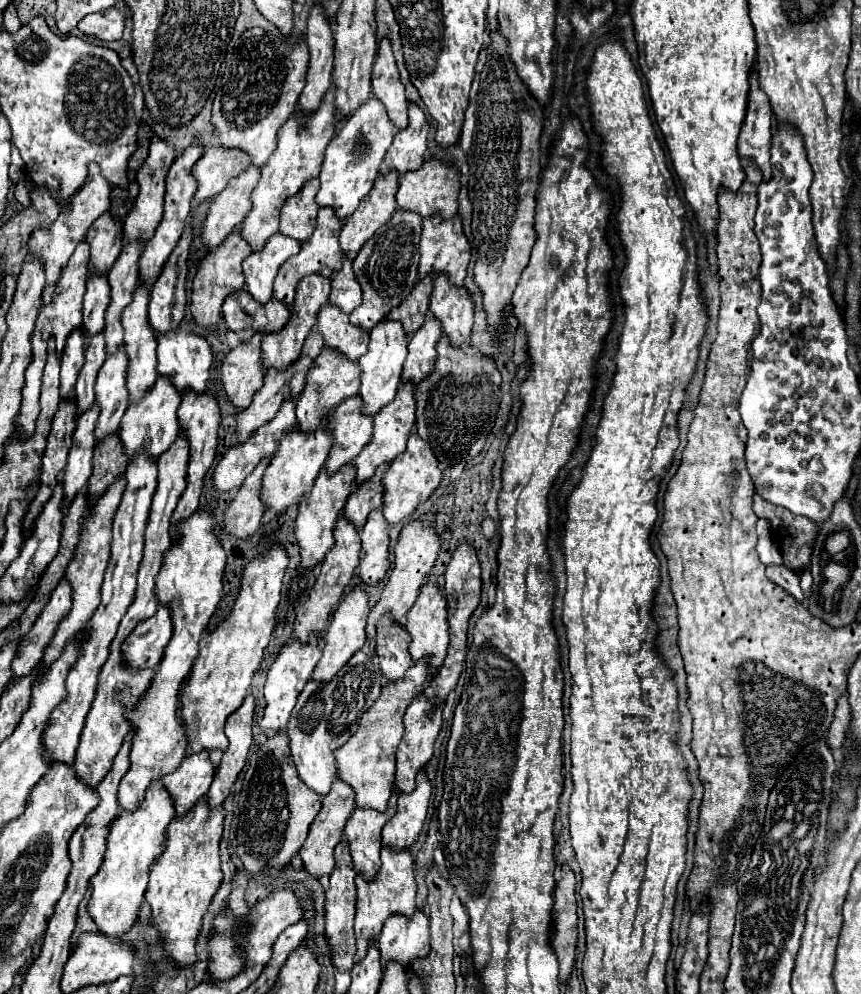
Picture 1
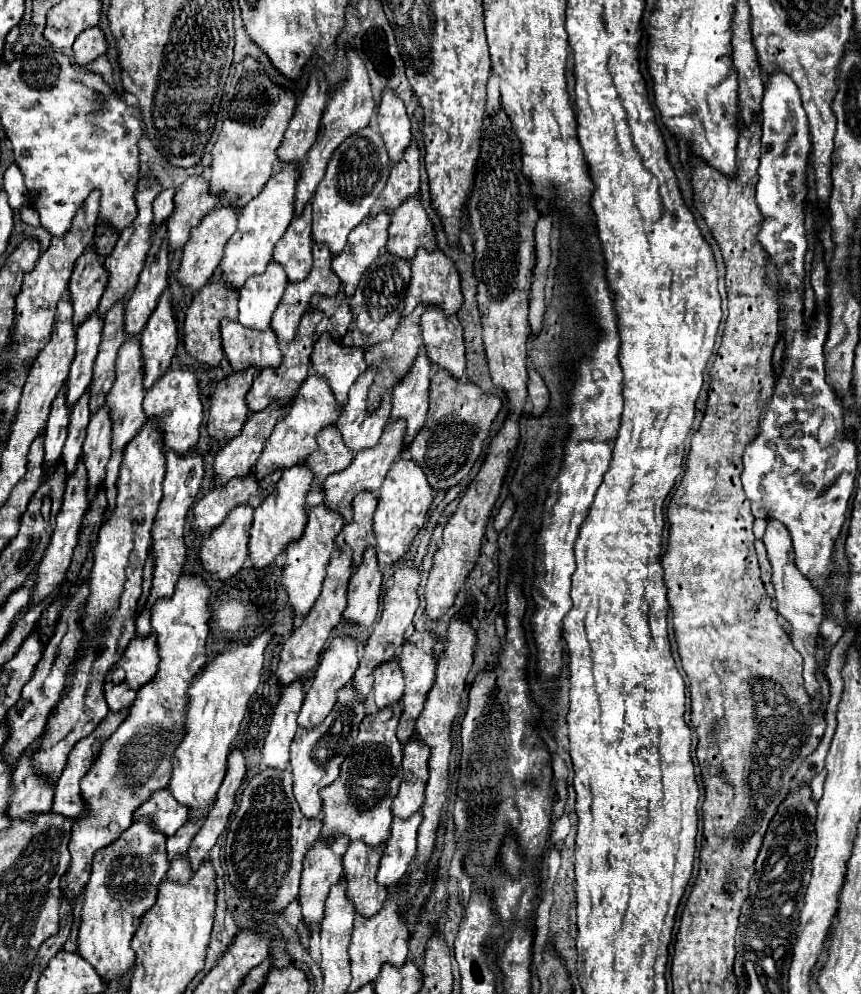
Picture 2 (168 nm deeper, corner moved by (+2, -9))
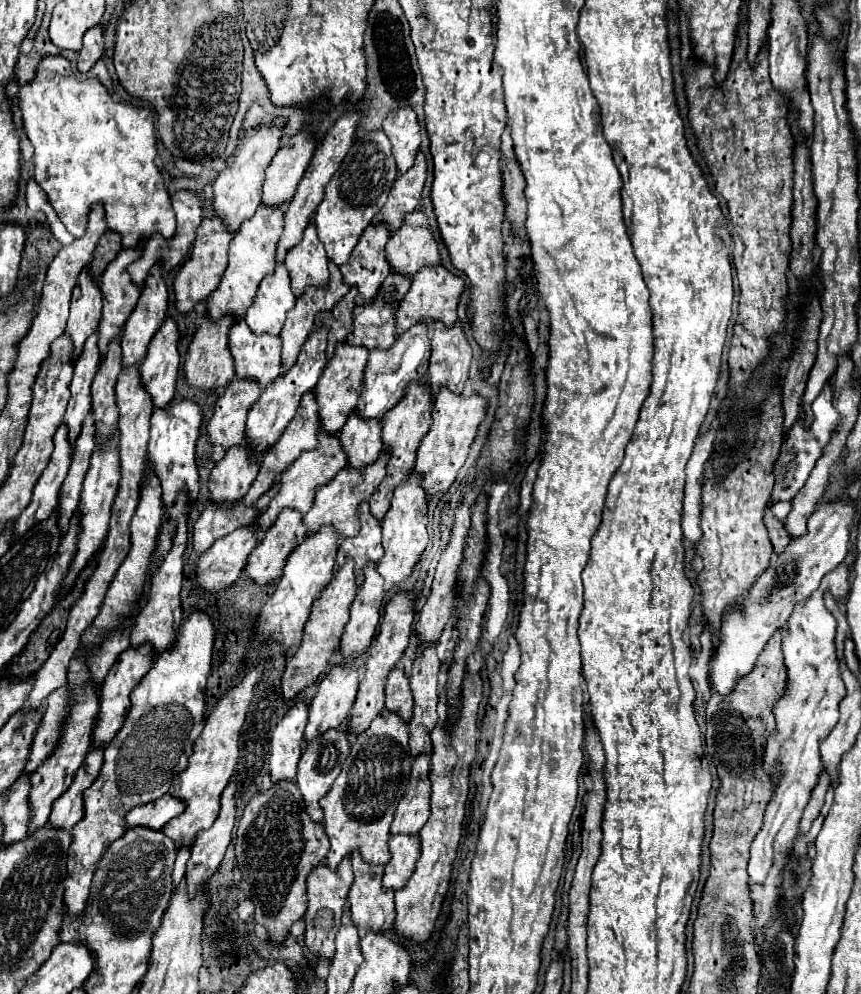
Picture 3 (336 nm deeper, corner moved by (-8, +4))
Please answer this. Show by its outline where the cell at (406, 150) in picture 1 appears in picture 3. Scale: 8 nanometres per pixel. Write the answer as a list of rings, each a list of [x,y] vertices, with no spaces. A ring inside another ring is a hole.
[[[422,152],[416,154],[416,162],[406,174],[400,174],[388,194],[388,202],[374,216],[376,222],[386,222],[390,230],[396,230],[402,224],[406,212],[412,212],[420,204],[422,188],[426,184],[426,158]]]

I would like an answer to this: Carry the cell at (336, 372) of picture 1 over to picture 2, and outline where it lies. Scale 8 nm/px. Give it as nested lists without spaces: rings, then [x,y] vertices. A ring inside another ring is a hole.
[[[312,373],[304,385],[298,389],[292,405],[288,407],[286,417],[282,417],[272,435],[266,439],[264,451],[256,461],[256,479],[264,479],[266,475],[274,473],[276,469],[286,469],[292,467],[300,461],[304,461],[308,455],[312,455],[316,451],[316,435],[318,431],[322,431],[324,427],[332,425],[336,421],[336,415],[340,415],[340,411],[336,411],[336,407],[332,407],[332,391],[328,391],[328,387],[324,387],[324,379],[320,379],[316,373]]]

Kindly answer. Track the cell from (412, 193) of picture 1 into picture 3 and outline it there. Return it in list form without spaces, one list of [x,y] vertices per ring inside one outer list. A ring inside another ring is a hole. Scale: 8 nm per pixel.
[[[424,210],[406,214],[402,226],[390,234],[386,244],[386,258],[400,274],[412,276],[422,266],[440,264],[438,244]]]

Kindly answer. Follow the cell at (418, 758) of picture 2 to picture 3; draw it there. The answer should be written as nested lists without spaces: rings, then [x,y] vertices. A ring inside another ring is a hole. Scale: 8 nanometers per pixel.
[[[420,754],[414,760],[412,774],[408,778],[408,790],[402,796],[394,822],[392,822],[392,832],[394,834],[410,834],[410,832],[420,832],[420,828],[426,824],[430,816],[430,754]]]

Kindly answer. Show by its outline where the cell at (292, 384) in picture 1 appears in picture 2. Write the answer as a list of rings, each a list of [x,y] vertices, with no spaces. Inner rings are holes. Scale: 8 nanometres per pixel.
[[[268,407],[268,411],[248,417],[242,433],[228,441],[214,459],[214,487],[222,487],[234,477],[246,477],[252,473],[252,467],[264,449],[264,441],[284,415],[284,407]]]

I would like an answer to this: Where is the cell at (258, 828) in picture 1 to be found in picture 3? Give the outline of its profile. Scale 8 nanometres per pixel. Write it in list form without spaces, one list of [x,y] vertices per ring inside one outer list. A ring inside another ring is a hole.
[[[274,782],[268,790],[256,792],[240,818],[236,832],[236,860],[242,878],[250,884],[250,898],[256,904],[254,920],[266,926],[270,938],[280,942],[294,920],[306,912],[306,876],[330,850],[322,824],[310,822],[296,782]]]

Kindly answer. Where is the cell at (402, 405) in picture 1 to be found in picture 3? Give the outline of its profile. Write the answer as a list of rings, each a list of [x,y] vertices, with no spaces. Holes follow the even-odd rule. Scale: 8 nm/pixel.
[[[384,448],[382,454],[378,456],[378,462],[374,462],[374,466],[366,466],[366,470],[362,470],[362,474],[358,474],[358,470],[350,470],[346,466],[326,486],[320,486],[316,492],[314,506],[310,508],[308,514],[304,514],[304,524],[308,526],[308,530],[318,530],[324,524],[332,524],[342,536],[358,534],[358,530],[360,530],[358,506],[362,500],[370,500],[372,492],[378,488],[378,484],[386,476],[386,462],[388,460],[390,460],[390,454],[386,454],[386,448]]]

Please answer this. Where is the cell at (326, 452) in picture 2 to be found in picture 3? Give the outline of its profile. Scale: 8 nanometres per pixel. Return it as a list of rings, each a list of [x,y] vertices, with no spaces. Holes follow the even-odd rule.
[[[320,430],[320,434],[318,434],[318,446],[316,446],[314,450],[302,452],[300,458],[298,458],[292,466],[288,466],[288,468],[284,470],[284,474],[280,476],[280,490],[278,490],[278,494],[272,498],[272,502],[268,504],[266,512],[264,512],[262,518],[260,518],[260,522],[258,522],[258,524],[260,524],[260,530],[264,532],[264,530],[276,520],[278,512],[280,512],[282,508],[286,508],[286,506],[296,508],[296,510],[300,510],[302,514],[306,514],[306,512],[310,510],[312,502],[314,502],[316,488],[322,486],[322,484],[328,484],[328,482],[336,476],[336,472],[342,470],[344,466],[346,466],[346,454],[344,454],[344,450],[342,450],[342,444],[338,442],[338,436],[326,434],[326,430]]]

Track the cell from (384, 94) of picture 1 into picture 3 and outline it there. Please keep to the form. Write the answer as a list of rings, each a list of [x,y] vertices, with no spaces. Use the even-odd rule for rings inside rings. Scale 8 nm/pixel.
[[[410,106],[402,110],[392,110],[386,116],[382,128],[392,142],[392,154],[398,170],[406,172],[414,164],[420,146],[420,124],[414,110],[410,110]]]

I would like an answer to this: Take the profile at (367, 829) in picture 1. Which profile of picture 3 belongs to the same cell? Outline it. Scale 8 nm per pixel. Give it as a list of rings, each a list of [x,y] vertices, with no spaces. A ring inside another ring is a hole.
[[[352,854],[354,882],[348,894],[352,920],[364,936],[370,930],[382,932],[384,924],[394,916],[394,890],[382,886],[384,866],[362,862],[360,854]]]

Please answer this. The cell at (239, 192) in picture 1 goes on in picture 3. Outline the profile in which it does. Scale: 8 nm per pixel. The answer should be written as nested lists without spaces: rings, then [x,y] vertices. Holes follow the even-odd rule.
[[[218,216],[204,218],[196,230],[196,242],[192,246],[192,252],[188,260],[182,264],[178,276],[174,278],[174,294],[176,294],[176,306],[180,312],[190,312],[194,304],[202,298],[208,298],[210,292],[218,288],[218,282],[226,270],[228,262],[228,244],[234,238],[234,234],[228,230],[226,222]]]

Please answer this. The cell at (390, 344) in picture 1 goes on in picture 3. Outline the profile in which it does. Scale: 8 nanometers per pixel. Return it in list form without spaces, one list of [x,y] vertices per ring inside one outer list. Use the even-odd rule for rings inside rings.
[[[354,410],[354,414],[350,414],[350,418],[346,420],[346,426],[338,432],[338,438],[348,454],[348,466],[352,468],[364,468],[368,464],[372,464],[376,460],[376,456],[380,454],[382,446],[382,420],[364,420],[358,418],[356,414],[358,410]]]

